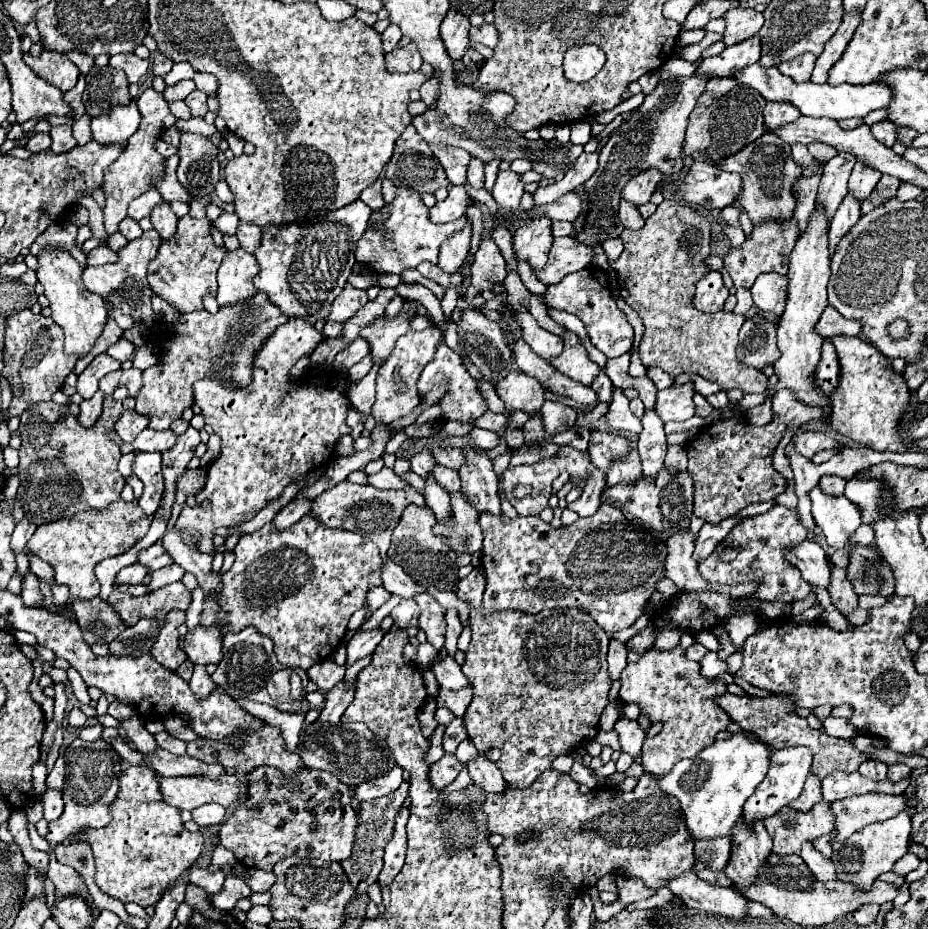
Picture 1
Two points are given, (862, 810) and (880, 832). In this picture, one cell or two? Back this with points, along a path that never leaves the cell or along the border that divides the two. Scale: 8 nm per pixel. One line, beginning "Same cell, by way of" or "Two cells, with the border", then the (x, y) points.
Two cells, with the border (832, 844), (844, 842), (848, 836), (854, 835), (863, 827), (871, 823), (886, 821), (904, 810)

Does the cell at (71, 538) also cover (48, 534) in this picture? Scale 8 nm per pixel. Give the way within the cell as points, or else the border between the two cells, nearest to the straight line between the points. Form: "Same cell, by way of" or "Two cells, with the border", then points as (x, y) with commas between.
Same cell, by way of (59, 531)

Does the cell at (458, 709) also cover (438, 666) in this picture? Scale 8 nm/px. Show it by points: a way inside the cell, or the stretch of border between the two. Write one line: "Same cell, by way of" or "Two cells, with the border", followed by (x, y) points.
Two cells, with the border (441, 689), (446, 689), (449, 691), (460, 691), (461, 689), (466, 689), (468, 686), (470, 686)

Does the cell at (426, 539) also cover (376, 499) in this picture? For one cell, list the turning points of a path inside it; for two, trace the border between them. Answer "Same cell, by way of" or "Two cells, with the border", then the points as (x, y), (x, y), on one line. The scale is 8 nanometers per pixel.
Two cells, with the border (387, 555), (393, 529), (399, 524), (403, 511), (412, 504), (417, 507), (426, 506)

